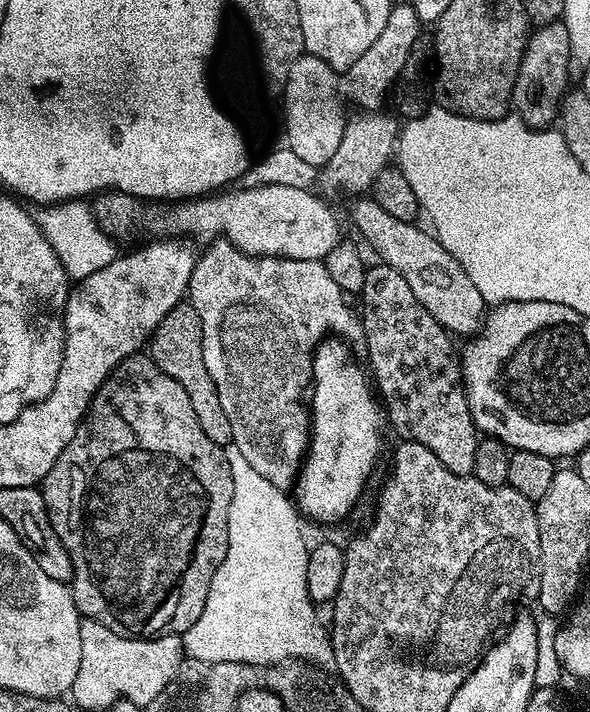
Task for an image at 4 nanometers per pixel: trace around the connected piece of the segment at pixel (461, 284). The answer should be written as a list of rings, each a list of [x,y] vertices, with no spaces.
[[[371,198],[353,200],[356,201],[352,204],[352,220],[356,223],[357,230],[364,235],[365,242],[380,255],[377,257],[383,263],[398,270],[398,274],[402,274],[402,278],[406,278],[410,290],[414,290],[414,298],[418,298],[418,302],[422,302],[425,310],[444,327],[445,332],[453,337],[460,336],[463,332],[468,332],[467,334],[479,333],[486,315],[486,305],[482,294],[478,290],[478,286],[474,286],[474,282],[470,282],[470,278],[466,278],[466,270],[462,270],[460,263],[436,241],[435,235],[428,230],[423,232],[418,226],[419,223],[402,221],[399,218],[394,218],[391,214],[386,214],[386,211],[378,206],[378,202]]]

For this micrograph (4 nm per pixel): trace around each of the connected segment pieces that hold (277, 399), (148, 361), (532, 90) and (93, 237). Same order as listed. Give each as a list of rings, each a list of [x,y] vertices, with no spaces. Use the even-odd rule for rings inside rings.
[[[217,238],[211,243],[207,245],[208,248],[202,255],[197,259],[196,265],[194,266],[194,270],[190,274],[190,282],[188,283],[188,291],[186,293],[187,303],[191,304],[192,308],[198,314],[198,318],[200,319],[200,325],[202,326],[202,358],[204,359],[204,365],[206,366],[206,370],[208,371],[208,376],[214,382],[214,386],[218,390],[218,398],[222,402],[222,410],[226,410],[226,418],[230,418],[230,430],[232,431],[232,444],[238,450],[242,450],[242,458],[246,458],[246,462],[250,462],[250,466],[254,466],[254,470],[258,470],[258,474],[262,474],[262,478],[266,478],[270,482],[274,482],[274,486],[278,486],[279,488],[283,488],[285,490],[291,489],[293,485],[295,485],[299,474],[300,469],[306,459],[306,453],[310,447],[310,408],[306,403],[306,394],[304,398],[304,387],[309,387],[310,381],[314,376],[314,360],[308,357],[308,352],[315,353],[317,351],[318,345],[325,338],[328,337],[336,337],[343,338],[349,345],[357,346],[363,345],[364,343],[364,326],[358,315],[357,309],[355,307],[352,308],[347,304],[346,301],[346,293],[339,288],[338,284],[334,282],[330,274],[327,272],[327,266],[324,262],[318,260],[291,260],[290,258],[286,258],[285,256],[249,256],[246,252],[239,252],[238,249],[233,248],[230,241],[225,240],[223,238]]]
[[[151,355],[127,356],[119,366],[109,372],[107,378],[102,382],[102,386],[94,394],[92,404],[84,413],[84,418],[80,421],[74,438],[70,438],[66,450],[62,450],[62,454],[58,454],[58,462],[54,462],[51,470],[44,475],[42,491],[46,510],[50,514],[50,522],[58,534],[58,538],[62,538],[62,546],[66,546],[66,550],[72,559],[70,587],[76,609],[80,611],[83,619],[98,622],[102,626],[106,626],[106,630],[114,630],[114,634],[129,636],[134,640],[151,638],[152,630],[160,628],[162,624],[172,624],[173,634],[183,634],[190,630],[190,626],[194,626],[194,622],[198,622],[196,608],[202,610],[202,606],[206,606],[206,602],[192,602],[192,604],[186,602],[186,604],[178,606],[180,612],[182,612],[182,618],[178,618],[178,622],[176,620],[172,622],[168,618],[168,616],[172,616],[172,612],[168,612],[164,616],[164,620],[154,616],[154,610],[157,608],[155,601],[164,596],[167,588],[186,586],[188,570],[194,564],[198,564],[198,560],[200,560],[196,554],[200,552],[198,546],[202,542],[200,536],[204,532],[210,534],[208,544],[210,544],[210,550],[212,550],[210,552],[212,560],[218,562],[218,558],[222,558],[222,550],[226,550],[228,545],[228,519],[230,518],[230,502],[234,498],[234,478],[230,474],[230,462],[226,458],[224,448],[219,444],[210,442],[210,438],[206,438],[206,433],[202,431],[202,425],[198,423],[198,414],[194,414],[194,406],[190,406],[190,394],[186,394],[184,384],[177,377],[162,371],[154,363]]]
[[[563,22],[537,27],[529,35],[522,62],[518,66],[518,78],[514,82],[511,102],[515,115],[527,128],[548,130],[557,123],[562,97],[569,87],[568,64],[573,63],[569,50],[570,42]]]
[[[57,202],[41,207],[37,212],[40,213],[35,213],[34,219],[40,233],[44,235],[45,242],[55,250],[58,262],[67,270],[73,281],[94,274],[94,270],[102,270],[102,266],[116,259],[118,249],[112,245],[113,239],[96,223],[96,218],[87,203]]]

